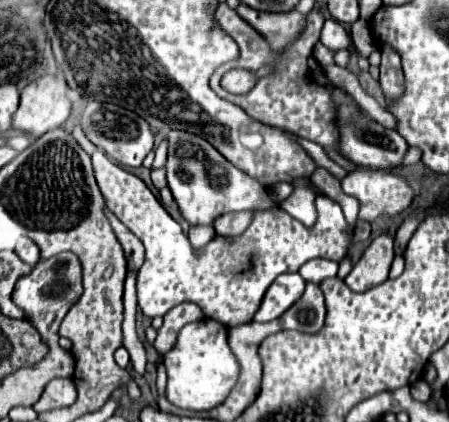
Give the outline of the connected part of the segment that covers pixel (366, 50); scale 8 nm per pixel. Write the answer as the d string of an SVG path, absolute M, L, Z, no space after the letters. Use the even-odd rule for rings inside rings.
M358 18L354 24L352 24L352 42L356 46L356 50L362 54L362 56L370 56L374 50L376 50L376 44L374 40L370 38L370 30L368 30L368 24L364 18Z

